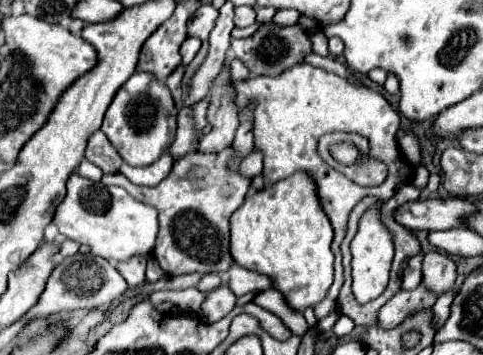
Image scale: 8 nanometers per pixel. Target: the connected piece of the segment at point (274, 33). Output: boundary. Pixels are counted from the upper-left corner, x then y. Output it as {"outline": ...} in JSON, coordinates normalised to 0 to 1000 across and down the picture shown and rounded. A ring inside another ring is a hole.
{"outline":[[[545,65],[540,82],[511,110],[478,110],[482,155],[520,200],[520,211],[578,211],[594,189],[627,177],[627,161],[644,149],[644,115],[636,93],[619,70],[602,76],[569,76],[561,65]]]}

